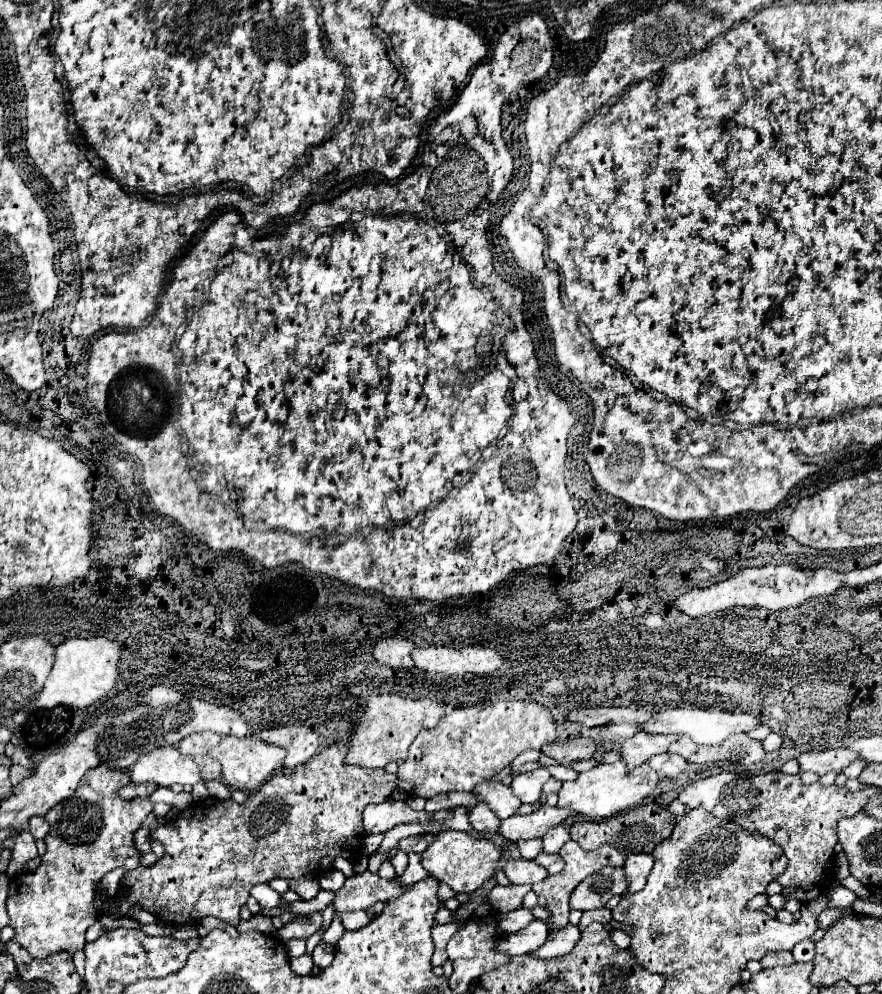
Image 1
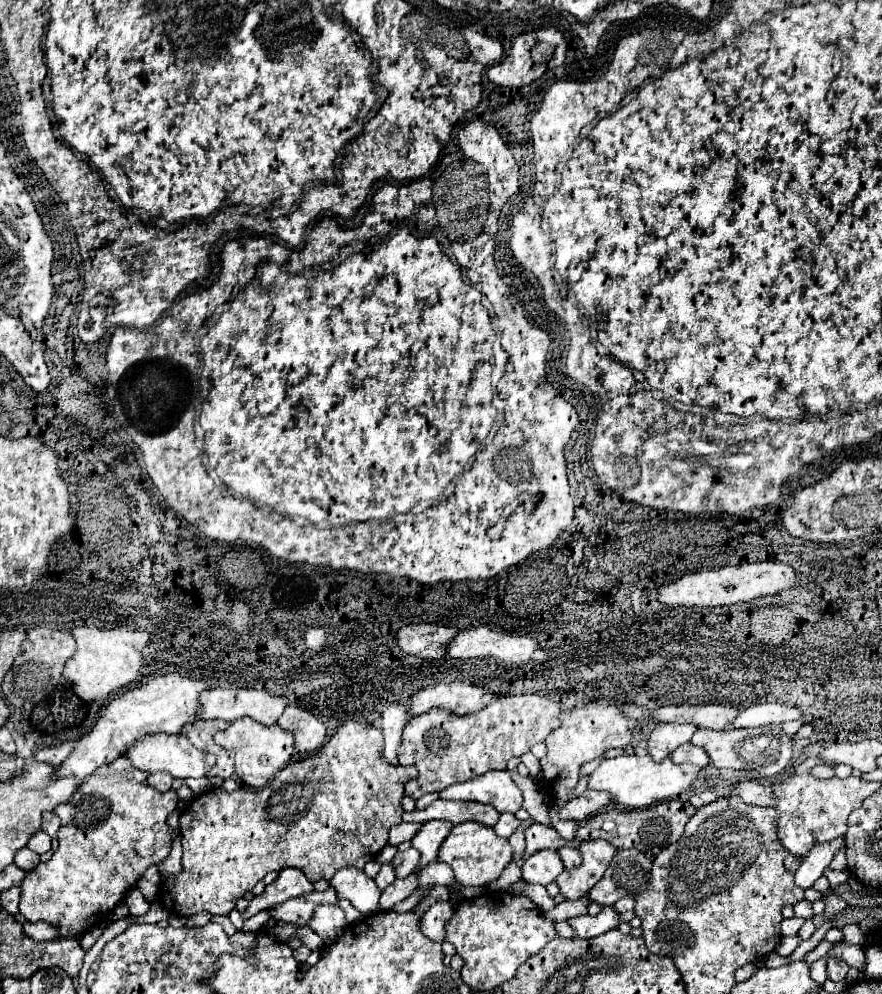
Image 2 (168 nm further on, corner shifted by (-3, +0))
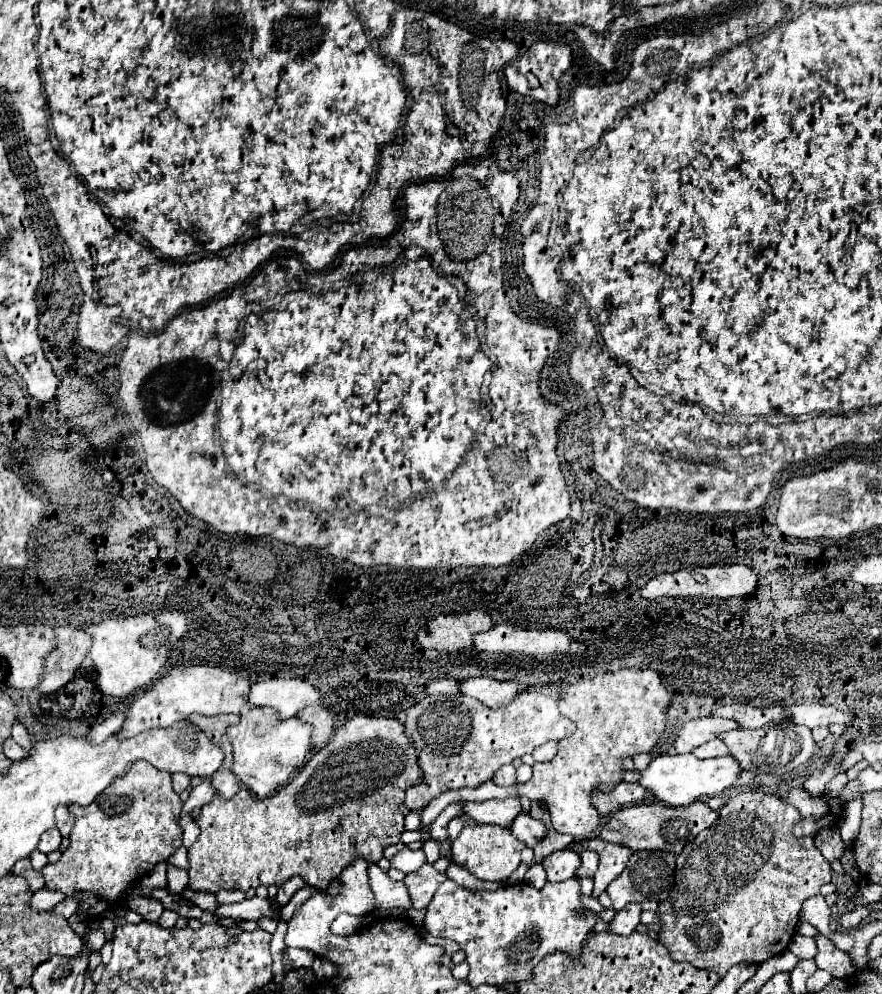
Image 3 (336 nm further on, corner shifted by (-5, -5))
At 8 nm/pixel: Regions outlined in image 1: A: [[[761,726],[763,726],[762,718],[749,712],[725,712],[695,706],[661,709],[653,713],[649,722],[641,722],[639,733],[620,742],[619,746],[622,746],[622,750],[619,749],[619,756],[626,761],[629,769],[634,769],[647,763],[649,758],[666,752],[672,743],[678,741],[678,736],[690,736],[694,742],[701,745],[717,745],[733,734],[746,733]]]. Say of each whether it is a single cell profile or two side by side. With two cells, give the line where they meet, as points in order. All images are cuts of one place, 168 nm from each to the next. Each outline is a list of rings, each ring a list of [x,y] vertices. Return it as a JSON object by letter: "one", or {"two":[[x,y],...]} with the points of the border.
{"A":{"two":[[641,731],[674,733],[677,736]]}}

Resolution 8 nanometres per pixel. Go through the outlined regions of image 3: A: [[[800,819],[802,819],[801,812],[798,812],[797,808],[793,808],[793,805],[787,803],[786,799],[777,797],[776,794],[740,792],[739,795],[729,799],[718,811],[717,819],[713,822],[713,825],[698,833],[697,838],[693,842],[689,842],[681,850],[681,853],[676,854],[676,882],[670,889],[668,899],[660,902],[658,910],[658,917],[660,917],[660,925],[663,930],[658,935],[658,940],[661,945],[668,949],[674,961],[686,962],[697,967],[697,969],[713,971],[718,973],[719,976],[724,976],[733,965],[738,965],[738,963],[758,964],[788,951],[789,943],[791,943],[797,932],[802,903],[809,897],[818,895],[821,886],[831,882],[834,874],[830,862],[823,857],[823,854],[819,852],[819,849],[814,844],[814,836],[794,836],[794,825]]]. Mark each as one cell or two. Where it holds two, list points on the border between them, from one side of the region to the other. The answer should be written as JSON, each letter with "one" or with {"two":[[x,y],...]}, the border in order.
{"A":"one"}

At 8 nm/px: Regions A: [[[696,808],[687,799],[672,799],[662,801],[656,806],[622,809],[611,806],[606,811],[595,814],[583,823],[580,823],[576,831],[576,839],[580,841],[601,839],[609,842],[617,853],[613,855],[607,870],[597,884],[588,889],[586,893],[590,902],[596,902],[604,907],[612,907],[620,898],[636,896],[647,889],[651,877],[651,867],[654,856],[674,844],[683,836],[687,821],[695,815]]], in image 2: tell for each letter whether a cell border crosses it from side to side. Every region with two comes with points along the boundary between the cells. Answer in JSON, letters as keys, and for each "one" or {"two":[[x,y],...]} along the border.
{"A":{"two":[[617,850],[638,848],[653,857]]}}

